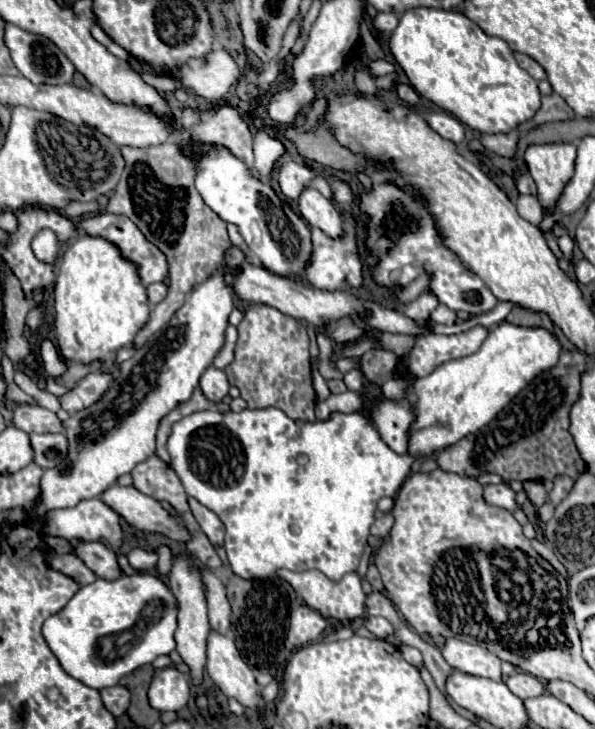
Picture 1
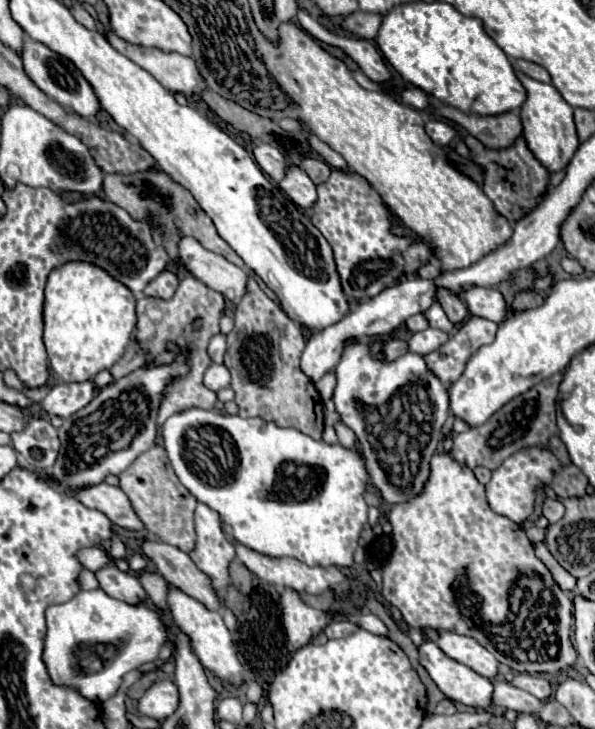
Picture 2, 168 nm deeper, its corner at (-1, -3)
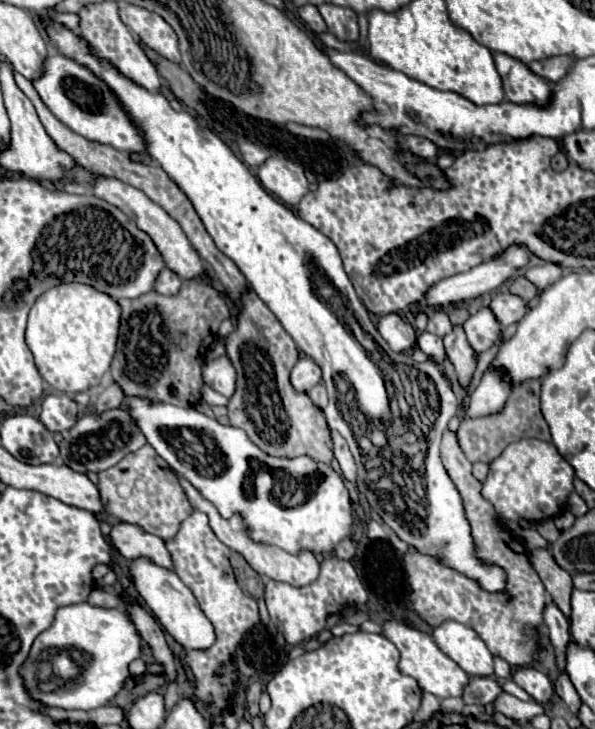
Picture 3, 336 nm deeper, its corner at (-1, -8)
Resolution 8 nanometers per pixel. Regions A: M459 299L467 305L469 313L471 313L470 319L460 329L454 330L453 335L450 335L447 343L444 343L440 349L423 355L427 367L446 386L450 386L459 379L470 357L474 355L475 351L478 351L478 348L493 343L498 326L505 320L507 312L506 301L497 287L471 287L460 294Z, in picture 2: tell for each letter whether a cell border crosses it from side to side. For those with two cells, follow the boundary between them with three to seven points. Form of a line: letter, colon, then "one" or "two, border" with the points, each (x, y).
A: two, border (471, 315), (475, 314), (488, 318), (498, 324)

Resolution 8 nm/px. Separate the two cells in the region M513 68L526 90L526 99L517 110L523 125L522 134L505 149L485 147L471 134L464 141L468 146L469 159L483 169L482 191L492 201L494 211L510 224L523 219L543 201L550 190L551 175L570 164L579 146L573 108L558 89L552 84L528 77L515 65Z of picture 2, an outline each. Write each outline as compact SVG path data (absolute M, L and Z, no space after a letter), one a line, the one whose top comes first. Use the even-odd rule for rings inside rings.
M515 65L513 68L516 77L526 90L526 99L517 111L520 114L523 125L522 133L525 134L527 146L539 163L542 163L552 174L556 173L570 164L574 152L578 150L579 134L574 125L573 108L564 100L554 85L528 77Z
M471 134L466 137L464 144L468 146L469 159L483 169L482 191L492 201L494 211L508 223L514 224L534 211L549 192L553 174L535 159L534 153L527 146L525 134L520 134L514 143L505 149L485 147Z

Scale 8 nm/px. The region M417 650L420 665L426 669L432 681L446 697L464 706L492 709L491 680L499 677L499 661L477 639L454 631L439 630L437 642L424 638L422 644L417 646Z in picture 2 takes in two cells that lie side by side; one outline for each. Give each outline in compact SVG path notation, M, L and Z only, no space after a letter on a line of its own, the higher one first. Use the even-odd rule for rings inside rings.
M439 630L437 645L448 657L470 667L478 675L490 680L499 677L499 661L477 639L454 631Z
M424 638L422 644L417 646L418 650L418 661L436 686L440 688L440 691L446 695L453 702L457 701L467 705L469 707L475 707L477 709L490 710L492 709L492 692L493 685L490 679L478 675L476 671L454 661L454 659L448 657L440 647L438 647L437 642L431 641L428 638Z

